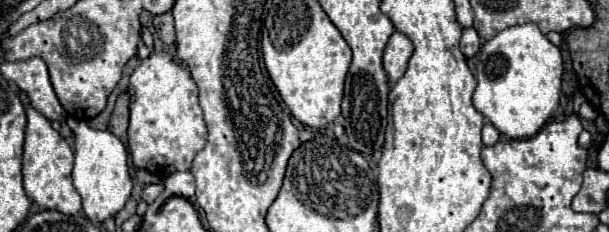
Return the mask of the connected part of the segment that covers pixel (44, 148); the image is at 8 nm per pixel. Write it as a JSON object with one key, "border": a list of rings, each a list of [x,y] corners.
{"border":[[[20,95],[26,115],[28,115],[28,125],[26,125],[26,141],[24,141],[24,161],[22,161],[22,175],[24,175],[24,191],[28,199],[32,199],[36,205],[42,209],[56,209],[64,215],[74,215],[82,209],[80,195],[76,193],[72,185],[72,165],[74,165],[74,153],[70,145],[50,127],[50,121],[44,115],[38,115],[28,105],[26,95]]]}

